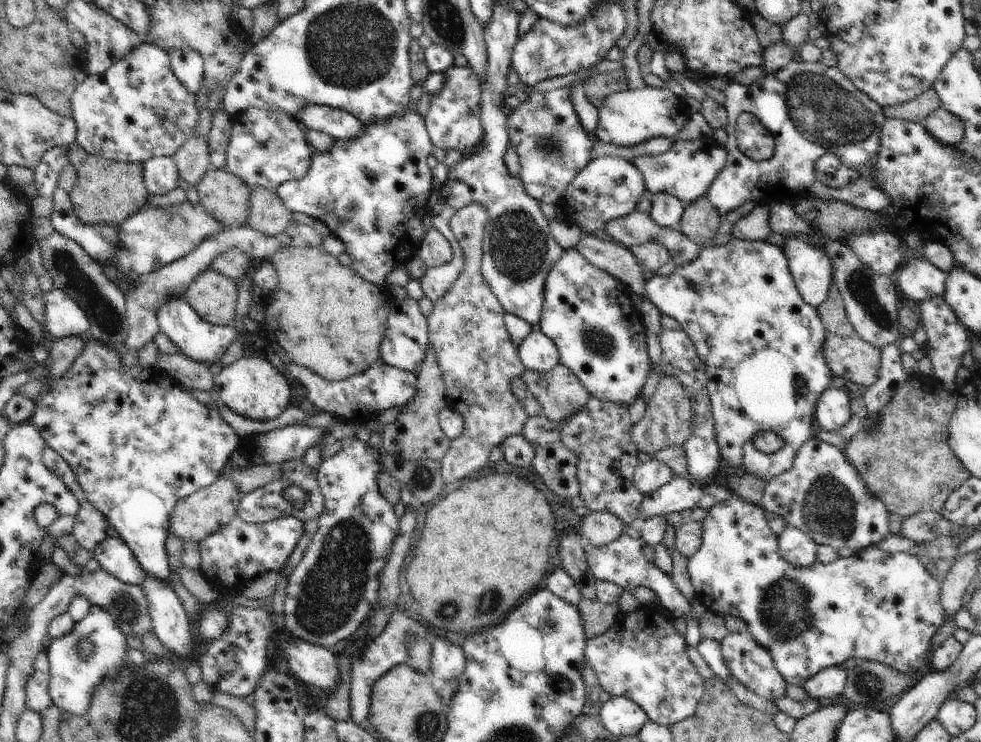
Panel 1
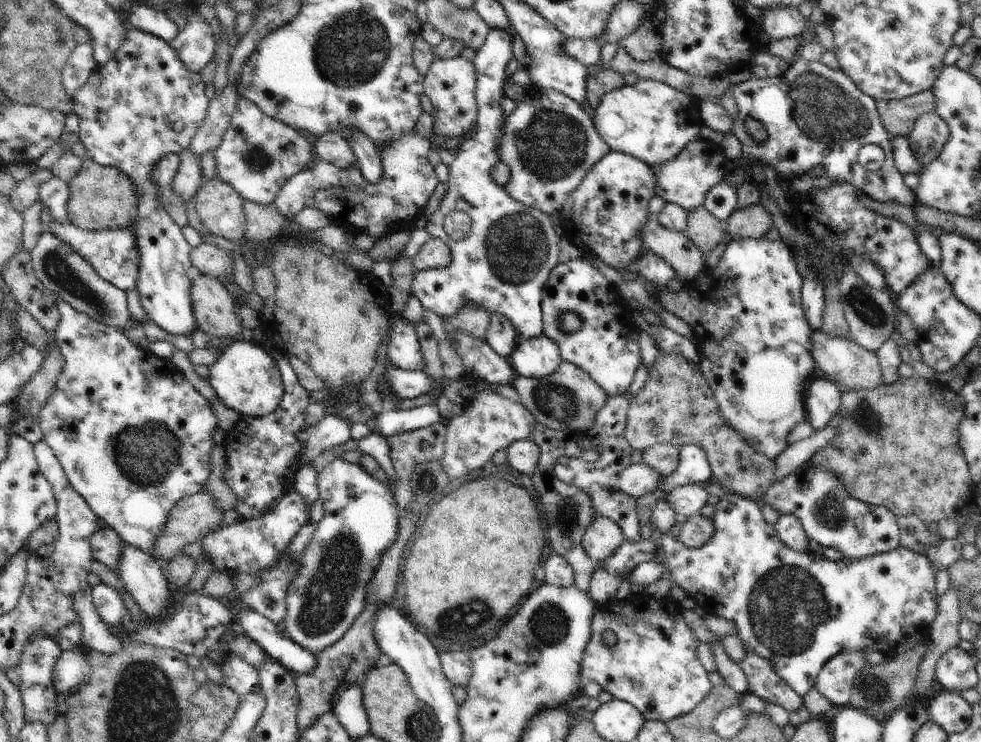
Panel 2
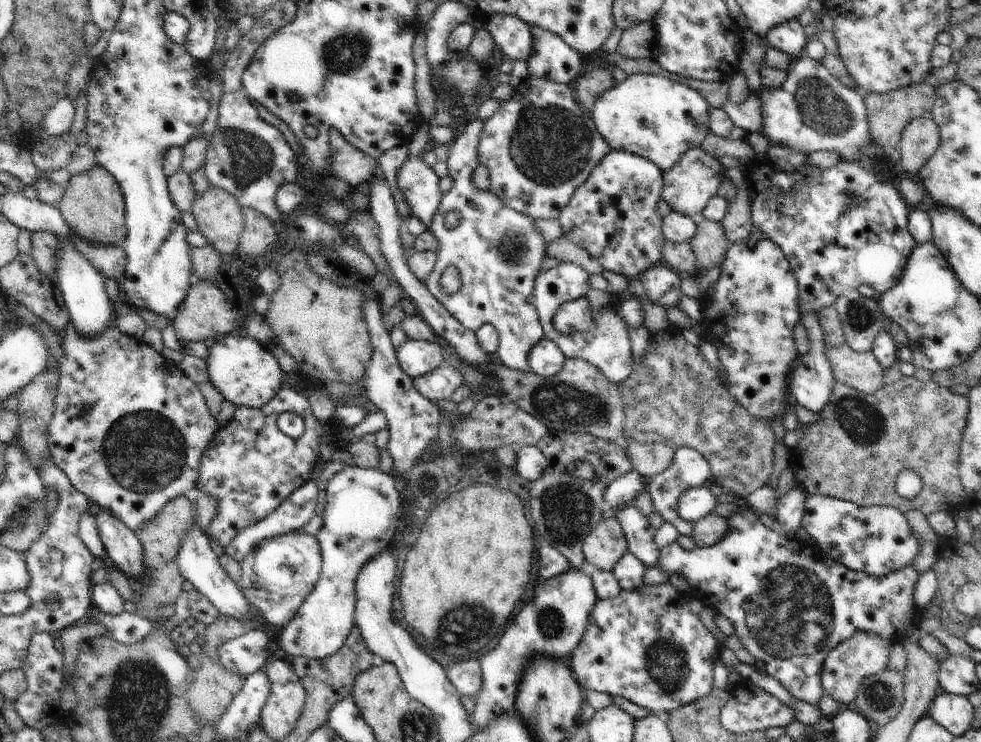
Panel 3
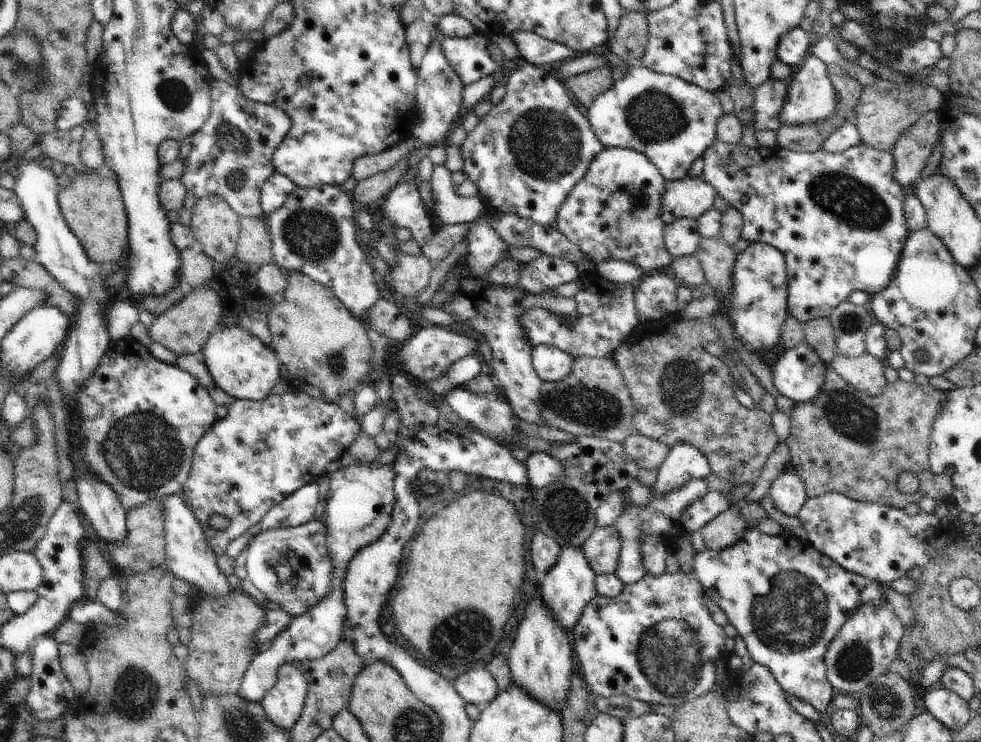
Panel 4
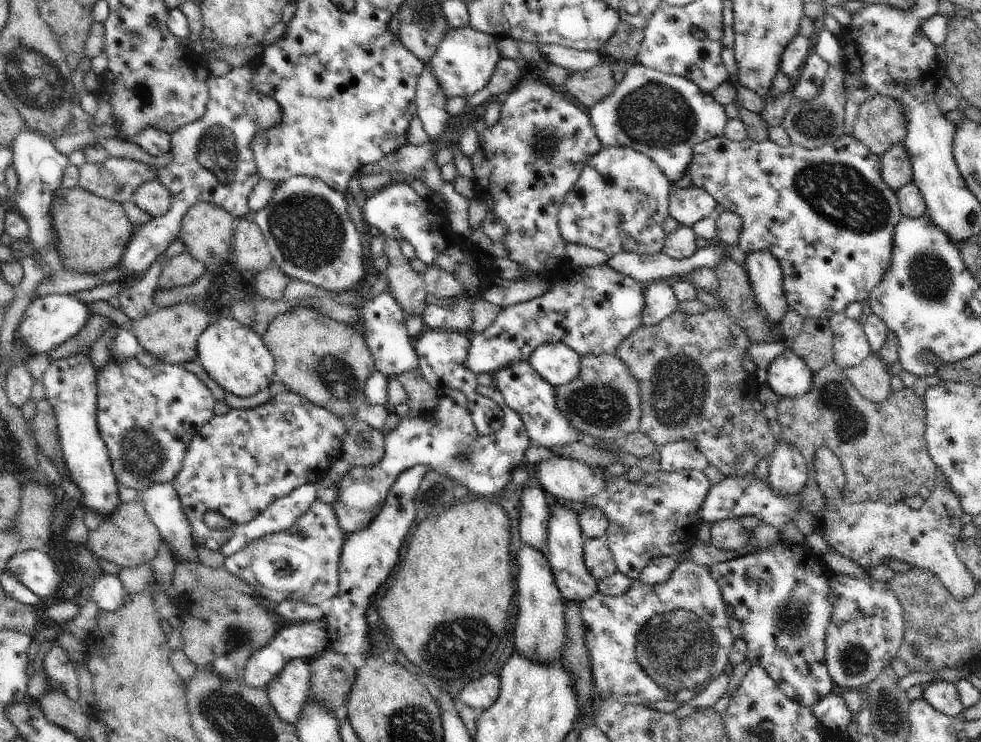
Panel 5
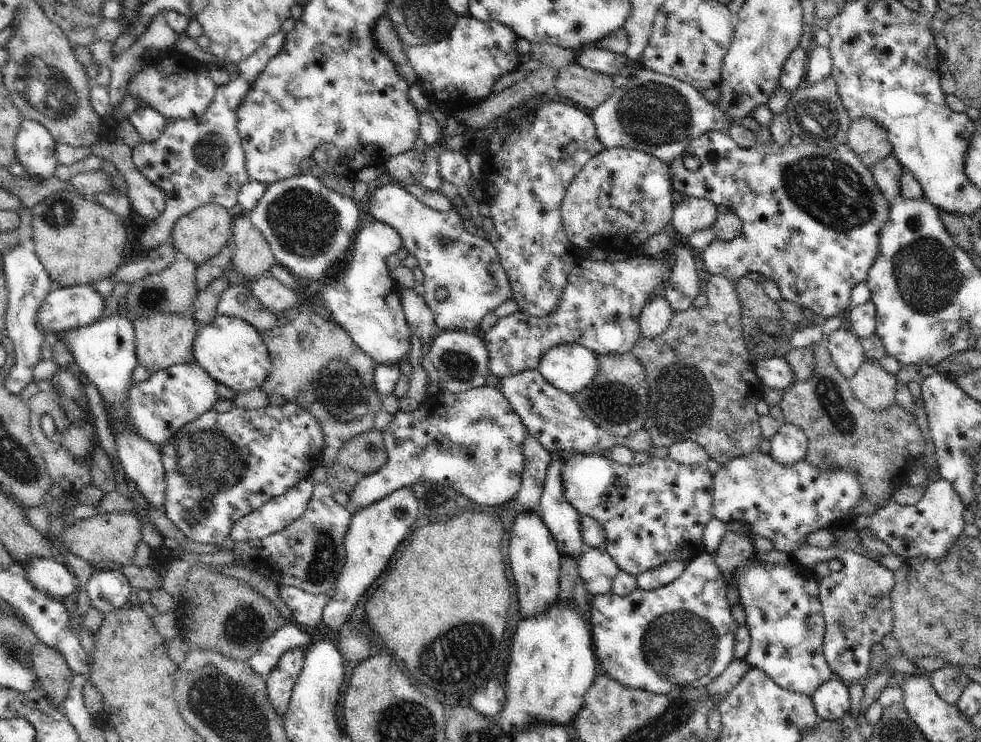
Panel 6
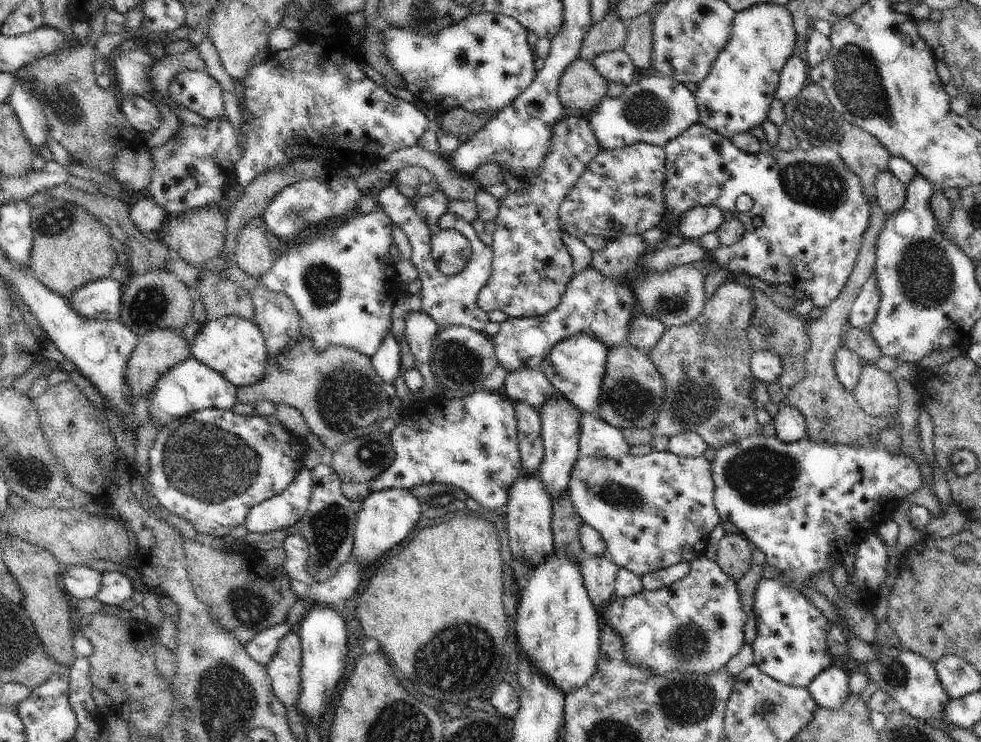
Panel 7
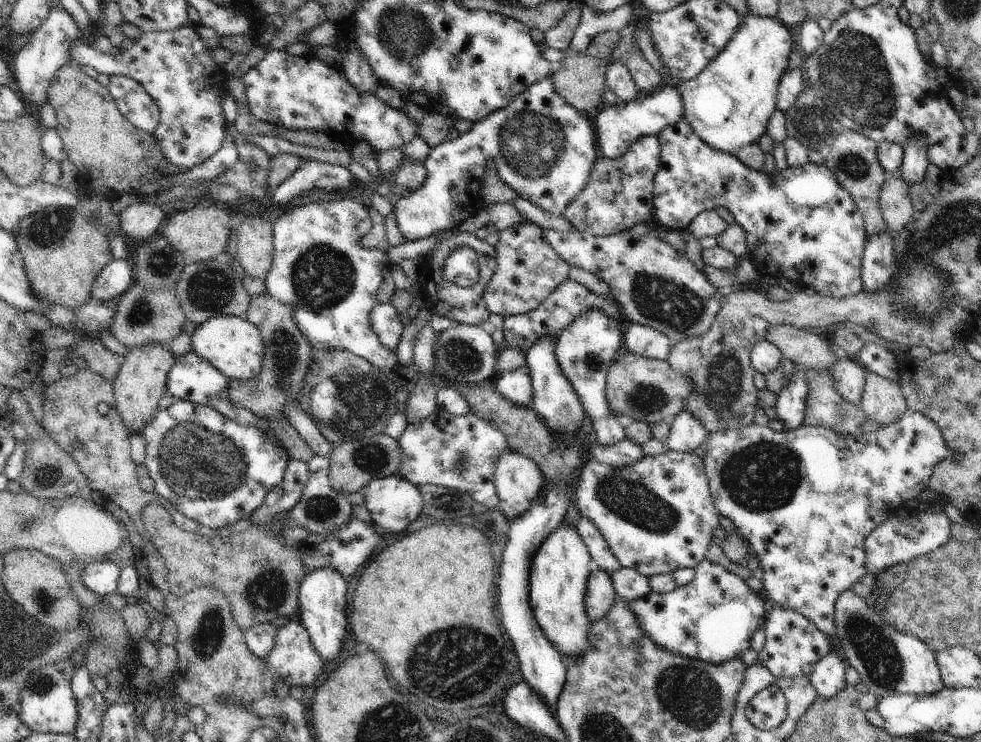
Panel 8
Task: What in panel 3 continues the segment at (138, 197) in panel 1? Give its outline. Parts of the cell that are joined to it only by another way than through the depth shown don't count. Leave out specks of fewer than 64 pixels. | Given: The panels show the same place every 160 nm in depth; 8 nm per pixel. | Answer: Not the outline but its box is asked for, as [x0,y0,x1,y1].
[57,165,126,245]

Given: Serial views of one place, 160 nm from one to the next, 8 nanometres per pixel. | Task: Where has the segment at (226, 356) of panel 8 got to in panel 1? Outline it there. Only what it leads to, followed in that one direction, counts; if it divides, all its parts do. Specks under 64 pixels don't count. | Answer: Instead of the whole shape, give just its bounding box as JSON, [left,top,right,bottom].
[213,357,292,422]

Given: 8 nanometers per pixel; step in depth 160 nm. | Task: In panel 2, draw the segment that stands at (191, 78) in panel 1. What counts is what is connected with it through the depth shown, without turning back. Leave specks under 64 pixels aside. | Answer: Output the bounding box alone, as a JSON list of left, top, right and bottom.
[171,5,217,73]

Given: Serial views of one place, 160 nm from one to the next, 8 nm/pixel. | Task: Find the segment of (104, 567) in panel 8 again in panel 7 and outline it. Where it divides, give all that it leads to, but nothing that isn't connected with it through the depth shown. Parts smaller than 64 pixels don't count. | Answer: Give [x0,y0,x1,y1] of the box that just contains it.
[59,565,102,601]

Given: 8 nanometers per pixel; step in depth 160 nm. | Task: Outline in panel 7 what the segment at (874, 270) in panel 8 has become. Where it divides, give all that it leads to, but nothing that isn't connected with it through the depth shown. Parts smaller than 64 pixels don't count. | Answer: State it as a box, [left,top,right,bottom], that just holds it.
[848,271,881,330]

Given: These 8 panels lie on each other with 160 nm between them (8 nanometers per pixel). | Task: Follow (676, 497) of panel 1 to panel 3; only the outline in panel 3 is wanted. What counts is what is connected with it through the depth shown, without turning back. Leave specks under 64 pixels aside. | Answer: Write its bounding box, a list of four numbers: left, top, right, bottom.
[678,485,715,524]

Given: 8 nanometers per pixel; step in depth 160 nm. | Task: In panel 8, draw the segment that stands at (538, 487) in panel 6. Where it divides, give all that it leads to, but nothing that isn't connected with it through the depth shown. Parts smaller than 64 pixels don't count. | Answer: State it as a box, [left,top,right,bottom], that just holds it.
[494,366,533,409]

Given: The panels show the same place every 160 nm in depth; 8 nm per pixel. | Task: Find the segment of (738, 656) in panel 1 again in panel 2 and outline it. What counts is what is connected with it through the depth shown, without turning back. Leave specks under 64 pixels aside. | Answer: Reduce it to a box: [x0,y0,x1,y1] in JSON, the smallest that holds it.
[739,651,804,712]

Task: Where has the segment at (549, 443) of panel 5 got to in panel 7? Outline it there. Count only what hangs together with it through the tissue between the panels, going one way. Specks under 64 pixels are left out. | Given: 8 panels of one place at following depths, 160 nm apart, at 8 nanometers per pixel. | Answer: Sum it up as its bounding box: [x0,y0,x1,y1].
[504,369,631,459]

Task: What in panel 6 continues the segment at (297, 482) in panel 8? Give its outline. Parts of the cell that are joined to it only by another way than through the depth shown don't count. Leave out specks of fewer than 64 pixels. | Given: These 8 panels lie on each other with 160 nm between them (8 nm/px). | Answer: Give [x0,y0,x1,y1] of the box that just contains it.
[229,475,315,543]

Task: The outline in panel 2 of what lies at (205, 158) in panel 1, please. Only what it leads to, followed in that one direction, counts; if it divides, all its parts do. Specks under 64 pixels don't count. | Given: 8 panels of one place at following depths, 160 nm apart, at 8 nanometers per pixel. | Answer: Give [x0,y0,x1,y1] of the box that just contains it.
[171,149,205,202]

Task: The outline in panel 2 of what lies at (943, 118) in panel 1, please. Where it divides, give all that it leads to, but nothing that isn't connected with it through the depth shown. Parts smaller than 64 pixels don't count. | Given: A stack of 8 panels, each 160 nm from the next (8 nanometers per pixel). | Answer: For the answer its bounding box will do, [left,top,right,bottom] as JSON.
[909,112,949,167]

